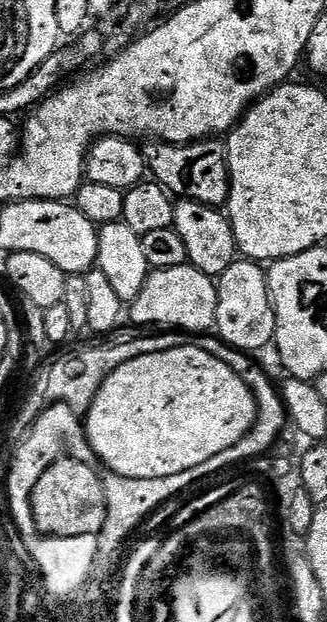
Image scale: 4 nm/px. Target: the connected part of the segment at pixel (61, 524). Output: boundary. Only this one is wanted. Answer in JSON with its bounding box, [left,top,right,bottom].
[31,456,107,538]

